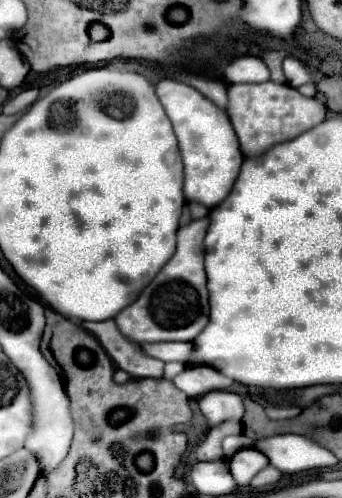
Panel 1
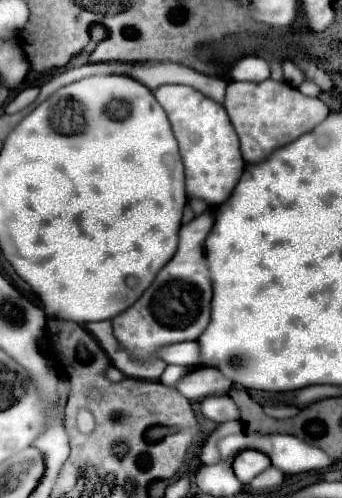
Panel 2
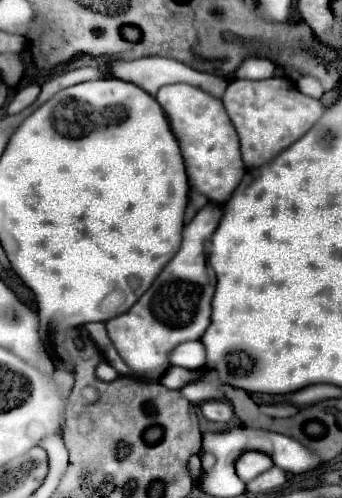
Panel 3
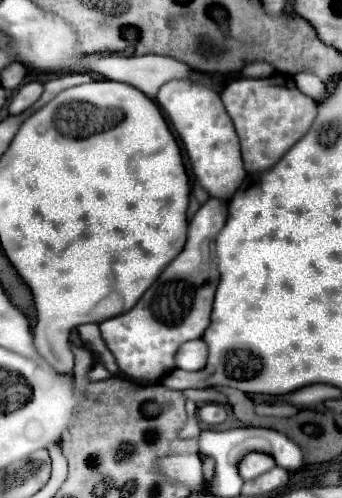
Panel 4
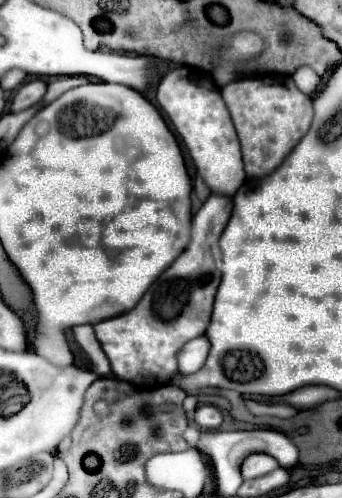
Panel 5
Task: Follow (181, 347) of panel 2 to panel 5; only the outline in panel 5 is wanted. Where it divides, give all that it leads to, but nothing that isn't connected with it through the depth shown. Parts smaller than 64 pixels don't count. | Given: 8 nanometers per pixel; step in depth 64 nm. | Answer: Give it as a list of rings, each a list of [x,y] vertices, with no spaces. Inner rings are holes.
[[[194,338],[186,342],[178,354],[178,370],[182,374],[198,372],[208,358],[208,350],[210,350],[210,344],[206,338]]]

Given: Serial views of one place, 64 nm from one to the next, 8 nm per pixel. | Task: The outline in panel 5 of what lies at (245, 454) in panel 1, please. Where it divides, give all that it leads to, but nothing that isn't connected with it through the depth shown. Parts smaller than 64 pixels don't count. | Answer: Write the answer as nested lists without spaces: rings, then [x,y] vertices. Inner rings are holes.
[[[250,454],[242,462],[242,478],[252,480],[256,476],[264,476],[264,474],[272,472],[274,468],[278,468],[278,464],[272,456],[268,456],[268,454]]]

